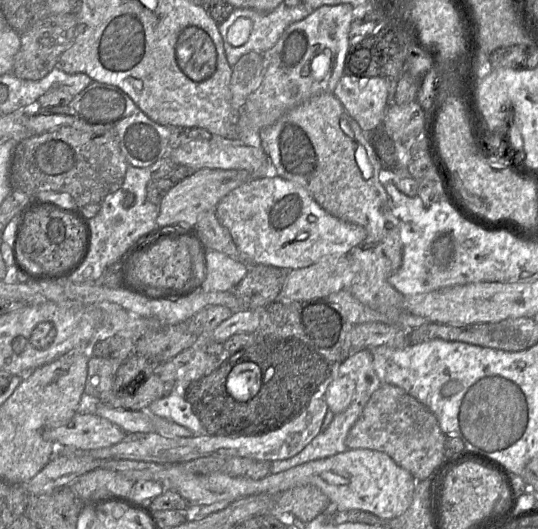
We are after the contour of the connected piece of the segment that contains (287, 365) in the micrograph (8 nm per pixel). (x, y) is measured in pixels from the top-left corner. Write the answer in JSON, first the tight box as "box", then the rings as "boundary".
{"box":[181,338,332,436],"boundary":[[[260,338],[229,356],[212,373],[181,387],[208,435],[258,436],[298,416],[331,371],[332,363],[298,339]]]}

